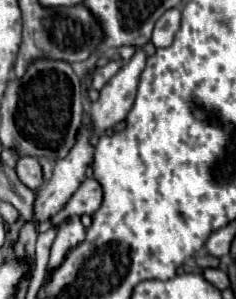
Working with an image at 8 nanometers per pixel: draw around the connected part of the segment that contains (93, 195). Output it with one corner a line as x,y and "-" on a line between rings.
87,178
79,190
71,196
71,200
65,204
65,208
51,218
53,226
59,225
67,216
83,216
83,214
95,214
103,202
103,190
101,184
95,178

